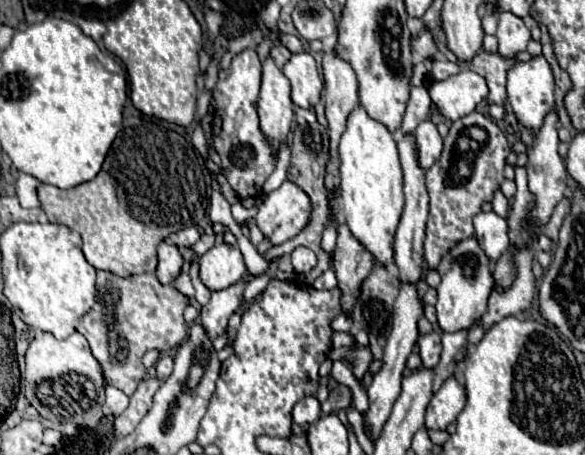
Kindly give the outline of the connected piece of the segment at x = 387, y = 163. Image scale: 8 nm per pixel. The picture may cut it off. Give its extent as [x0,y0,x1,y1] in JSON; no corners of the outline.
[339,106,403,266]

